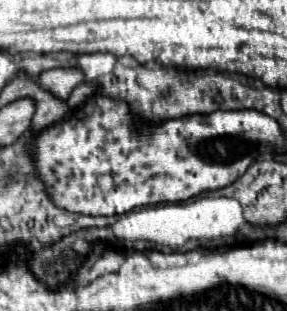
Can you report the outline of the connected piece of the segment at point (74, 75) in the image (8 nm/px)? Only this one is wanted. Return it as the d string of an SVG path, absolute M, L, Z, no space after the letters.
M52 68L38 74L38 84L62 102L66 102L72 90L84 82L88 80L80 68Z

